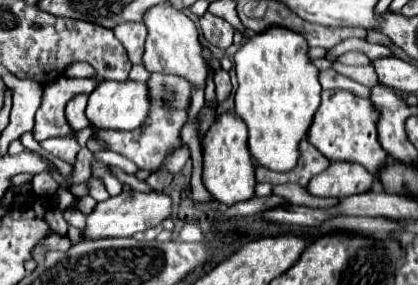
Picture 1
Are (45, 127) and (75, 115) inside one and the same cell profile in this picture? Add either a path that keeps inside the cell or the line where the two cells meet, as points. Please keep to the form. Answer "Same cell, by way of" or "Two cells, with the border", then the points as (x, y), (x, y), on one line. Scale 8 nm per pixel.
Two cells, with the border (75, 132), (69, 126), (66, 119), (66, 105), (70, 99), (73, 99), (80, 93), (89, 94)

